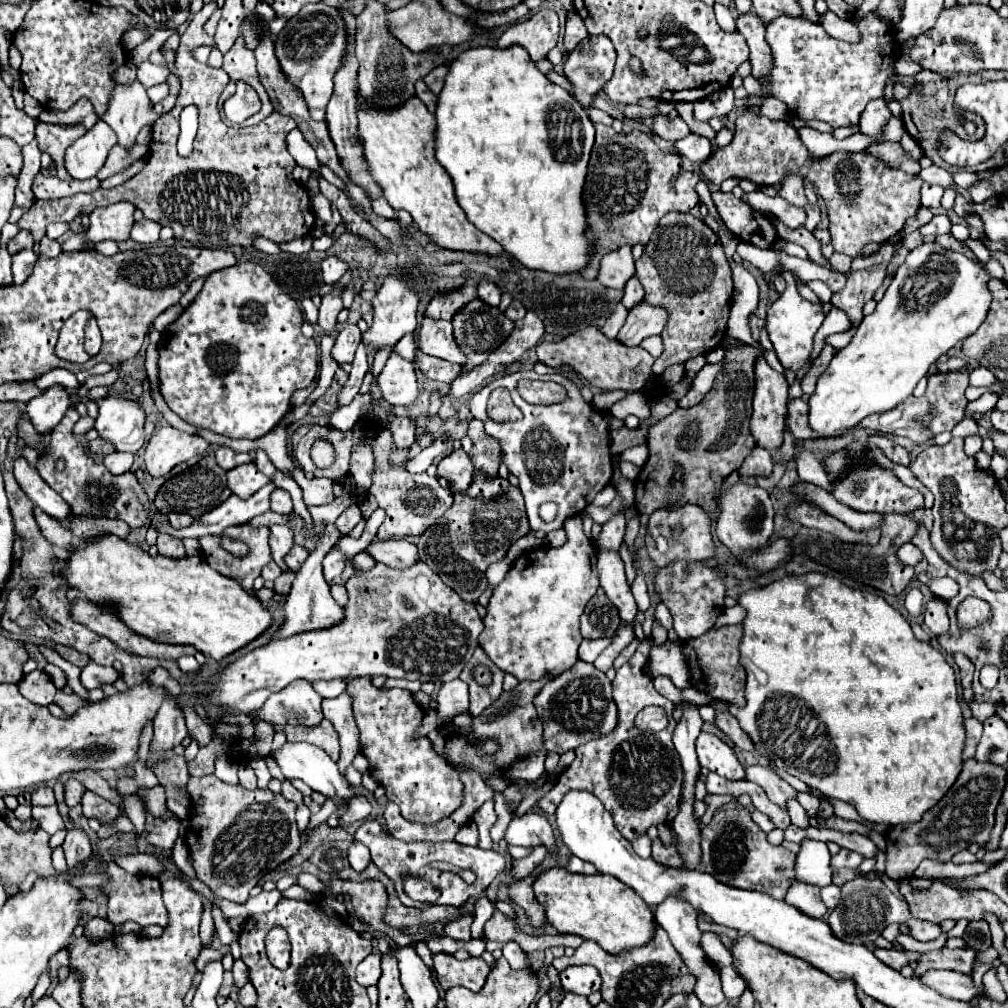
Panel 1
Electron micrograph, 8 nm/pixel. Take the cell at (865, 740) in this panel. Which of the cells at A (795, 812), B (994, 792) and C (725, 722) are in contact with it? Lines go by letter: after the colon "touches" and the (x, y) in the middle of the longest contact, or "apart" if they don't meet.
A: apart
B: touches (935, 804)
C: touches (743, 729)

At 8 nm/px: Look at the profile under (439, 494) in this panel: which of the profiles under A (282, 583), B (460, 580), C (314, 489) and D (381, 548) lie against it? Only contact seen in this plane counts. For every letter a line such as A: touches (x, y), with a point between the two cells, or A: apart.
A: apart
B: touches (441, 516)
C: touches (324, 477)
D: touches (390, 539)

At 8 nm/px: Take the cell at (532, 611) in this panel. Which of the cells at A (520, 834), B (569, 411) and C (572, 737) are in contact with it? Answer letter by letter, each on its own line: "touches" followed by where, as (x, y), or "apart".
A: apart
B: touches (570, 517)
C: touches (569, 668)

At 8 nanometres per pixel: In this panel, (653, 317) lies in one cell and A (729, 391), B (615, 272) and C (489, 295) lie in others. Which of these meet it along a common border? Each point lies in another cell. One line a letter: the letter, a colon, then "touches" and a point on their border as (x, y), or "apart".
A: apart
B: apart
C: apart

